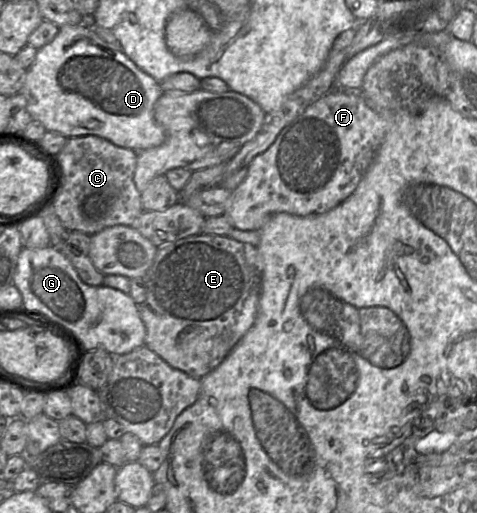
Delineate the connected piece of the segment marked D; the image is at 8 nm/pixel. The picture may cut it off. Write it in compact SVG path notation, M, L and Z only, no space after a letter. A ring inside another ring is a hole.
M65 24L59 27L56 37L50 43L38 49L34 63L27 70L21 93L27 99L27 110L33 120L41 122L47 131L61 133L67 138L94 135L104 138L119 147L129 148L137 152L160 146L166 139L164 129L154 118L155 103L163 94L158 82L139 69L135 63L126 56L123 50L118 51L112 48L108 43L99 38L95 32L82 24Z

